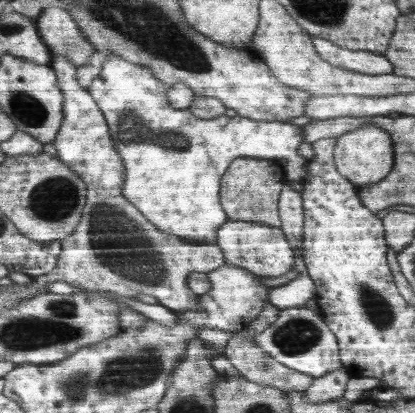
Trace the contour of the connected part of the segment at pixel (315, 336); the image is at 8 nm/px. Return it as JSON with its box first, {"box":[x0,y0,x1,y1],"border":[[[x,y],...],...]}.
{"box":[255,304,345,379],"border":[[[312,304],[280,309],[274,324],[270,324],[261,334],[258,334],[255,342],[280,364],[298,370],[302,374],[308,374],[314,379],[334,370],[345,370],[343,368],[345,363],[340,357],[340,344],[326,326],[317,307]]]}

